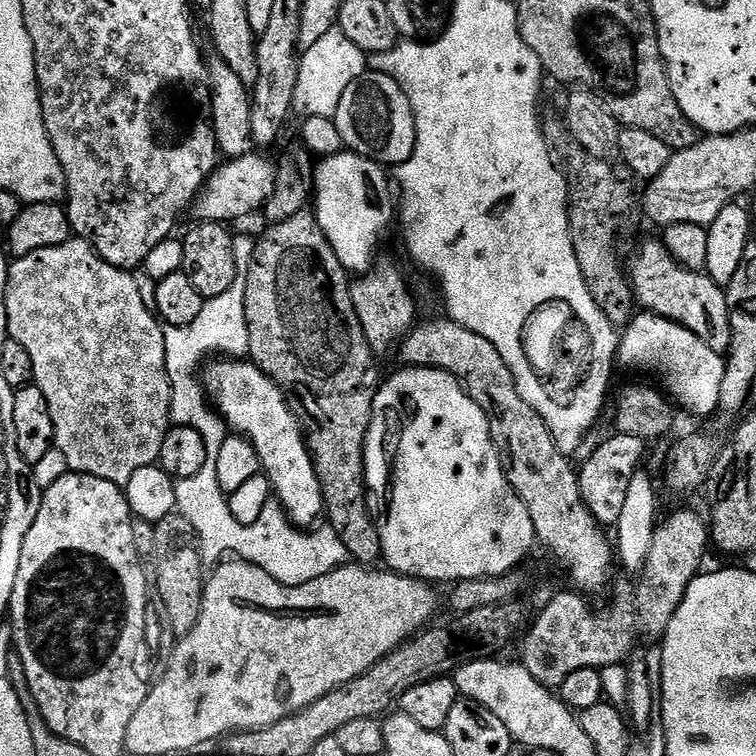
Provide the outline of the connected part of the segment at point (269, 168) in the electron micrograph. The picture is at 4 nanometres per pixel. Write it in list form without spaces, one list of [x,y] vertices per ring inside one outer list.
[[[253,150],[242,158],[221,163],[194,201],[195,219],[228,226],[231,220],[244,220],[255,212],[257,215],[276,188],[277,165],[271,164],[264,156],[267,155]]]

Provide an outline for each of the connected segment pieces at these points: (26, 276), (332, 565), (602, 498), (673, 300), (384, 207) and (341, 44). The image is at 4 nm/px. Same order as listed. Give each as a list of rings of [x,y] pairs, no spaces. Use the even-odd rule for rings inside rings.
[[[73,238],[62,246],[54,246],[50,250],[34,250],[34,254],[13,259],[8,269],[8,285],[6,286],[6,318],[8,319],[8,335],[18,346],[22,346],[30,354],[30,362],[34,362],[35,387],[46,394],[46,406],[50,406],[50,418],[54,422],[55,451],[64,455],[67,467],[73,472],[81,472],[94,478],[106,478],[106,482],[114,482],[126,486],[130,478],[134,478],[134,470],[151,468],[160,459],[162,442],[166,438],[172,415],[170,414],[170,378],[166,370],[166,342],[161,321],[154,315],[153,309],[144,301],[140,293],[140,284],[131,271],[110,266],[86,241]]]
[[[212,458],[194,478],[176,481],[176,506],[179,515],[185,516],[190,526],[194,526],[203,563],[208,566],[219,565],[225,559],[224,552],[232,552],[228,554],[266,570],[270,578],[286,586],[302,586],[345,567],[350,560],[346,546],[342,546],[342,538],[338,538],[331,526],[316,526],[311,530],[299,528],[289,520],[283,505],[275,498],[268,502],[253,525],[238,522],[219,486],[216,461]]]
[[[612,434],[609,440],[604,440],[588,456],[584,465],[579,465],[580,493],[582,502],[594,514],[597,524],[601,526],[616,526],[625,505],[627,491],[631,480],[638,476],[636,467],[641,467],[646,456],[645,441],[638,438]],[[645,448],[645,452],[644,452]]]
[[[659,239],[646,241],[637,250],[632,265],[629,263],[626,271],[635,303],[643,311],[681,324],[686,330],[693,331],[702,342],[706,342],[710,349],[721,354],[727,353],[732,327],[728,294],[721,285],[713,282],[704,272],[692,272],[674,262]]]
[[[347,150],[340,152],[337,156],[323,157],[323,159],[321,159],[314,168],[314,215],[316,221],[322,230],[322,234],[326,234],[326,238],[330,242],[330,246],[338,254],[338,258],[342,262],[342,266],[348,269],[349,273],[352,274],[363,274],[373,267],[374,261],[372,261],[372,259],[375,258],[376,251],[380,248],[380,235],[387,230],[388,223],[390,223],[391,220],[394,220],[394,196],[393,193],[392,196],[388,193],[388,180],[390,184],[390,176],[389,173],[387,176],[384,172],[387,171],[385,171],[381,165],[377,164],[375,160],[367,160],[366,157],[360,156],[356,152],[349,152]]]
[[[339,27],[332,28],[326,34],[322,34],[322,38],[318,38],[318,42],[314,42],[314,46],[303,49],[300,57],[300,69],[298,70],[298,86],[294,90],[293,113],[300,118],[305,116],[313,116],[314,118],[335,117],[338,102],[342,102],[342,94],[346,94],[346,86],[350,86],[359,76],[364,75],[365,71],[366,53],[358,50],[358,46],[354,46],[354,42],[350,42],[350,38],[346,38],[346,34],[342,34]]]

